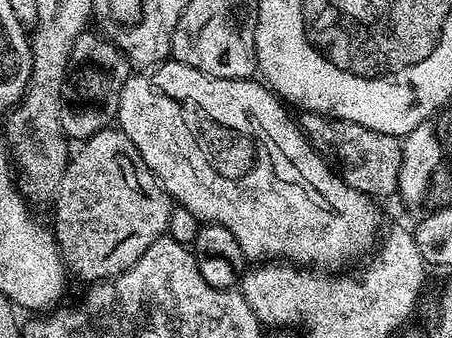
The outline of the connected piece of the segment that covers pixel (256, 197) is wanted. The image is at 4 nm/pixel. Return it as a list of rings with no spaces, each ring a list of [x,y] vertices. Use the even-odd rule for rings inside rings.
[[[166,61],[158,63],[152,69],[141,69],[136,73],[130,74],[128,81],[121,90],[115,123],[124,135],[131,137],[135,149],[139,149],[139,157],[143,157],[147,169],[151,169],[151,173],[160,181],[161,188],[168,193],[170,199],[175,201],[176,206],[190,210],[202,224],[218,223],[223,225],[223,229],[231,229],[231,234],[235,237],[235,241],[239,241],[239,249],[245,254],[246,260],[284,261],[306,269],[316,269],[321,273],[340,272],[342,269],[348,268],[345,266],[352,259],[359,258],[365,250],[368,252],[378,242],[379,232],[382,230],[381,211],[373,204],[376,202],[370,196],[364,195],[361,191],[351,189],[351,185],[347,185],[342,180],[335,181],[335,177],[333,179],[329,177],[329,181],[331,181],[331,203],[329,203],[325,199],[325,195],[313,183],[309,183],[307,177],[303,177],[303,173],[297,169],[297,165],[281,151],[281,147],[273,141],[273,137],[257,121],[257,115],[261,115],[261,119],[267,119],[267,115],[265,115],[265,107],[257,109],[255,103],[274,103],[278,98],[276,94],[272,97],[267,97],[269,90],[270,88],[264,82],[258,81],[256,78],[220,79],[219,77],[211,77],[199,69],[191,69],[191,65],[183,65],[176,61]]]

